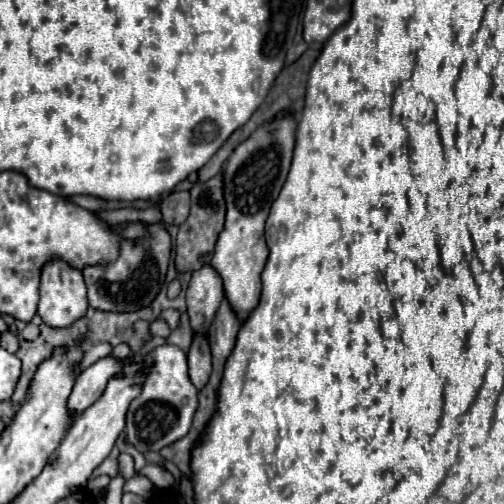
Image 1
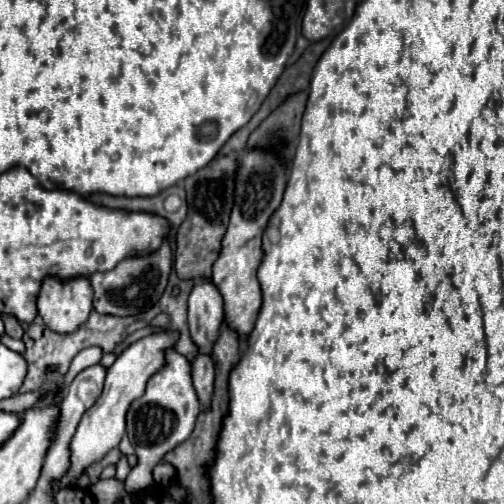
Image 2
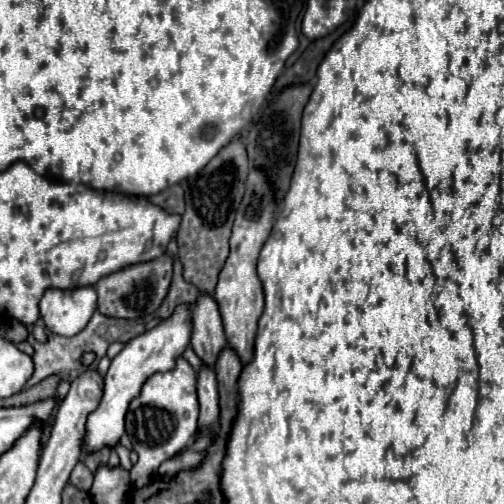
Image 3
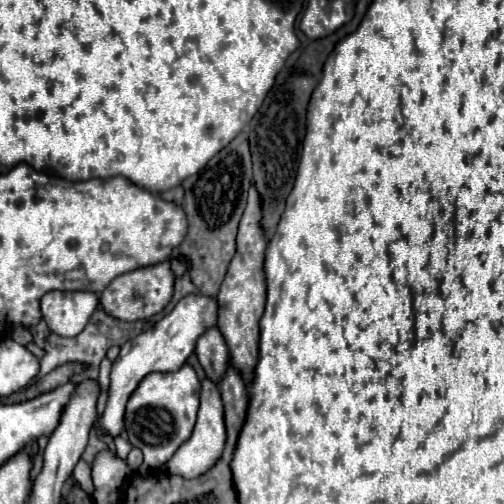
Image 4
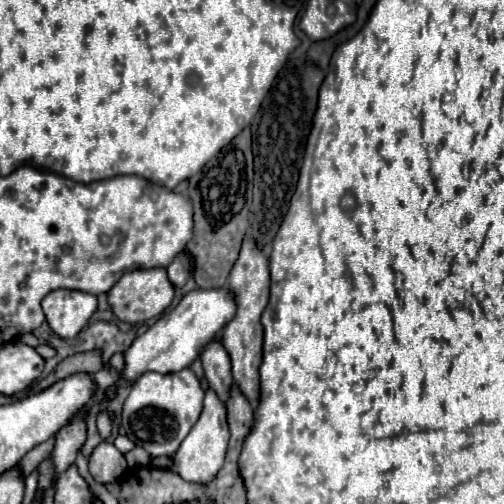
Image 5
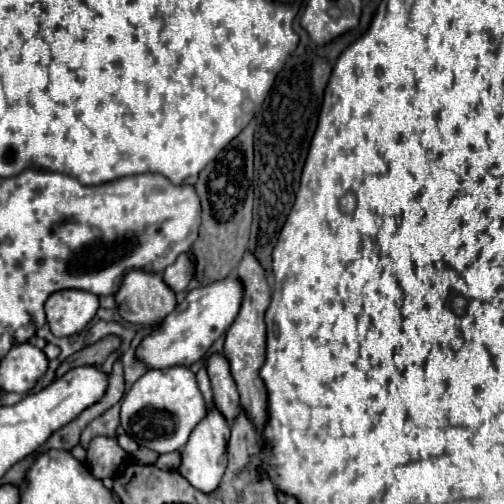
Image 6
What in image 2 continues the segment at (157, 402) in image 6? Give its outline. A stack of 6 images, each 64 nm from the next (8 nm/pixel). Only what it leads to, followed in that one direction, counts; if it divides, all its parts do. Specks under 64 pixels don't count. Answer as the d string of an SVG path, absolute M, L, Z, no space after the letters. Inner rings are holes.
M176 350L168 352L168 364L148 380L144 396L134 400L126 414L126 434L138 456L138 464L130 470L126 478L126 490L130 494L144 494L148 488L154 486L152 468L162 462L164 454L168 454L192 434L196 416L200 414L200 402L192 386L190 362Z

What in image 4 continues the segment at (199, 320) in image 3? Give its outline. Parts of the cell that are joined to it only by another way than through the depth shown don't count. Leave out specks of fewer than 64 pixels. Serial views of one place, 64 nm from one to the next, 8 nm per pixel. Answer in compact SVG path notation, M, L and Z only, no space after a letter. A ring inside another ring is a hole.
M210 328L208 332L204 332L196 344L196 356L206 372L206 376L218 384L224 378L224 372L228 368L228 348L226 342L222 338L222 334L218 332L218 328Z

